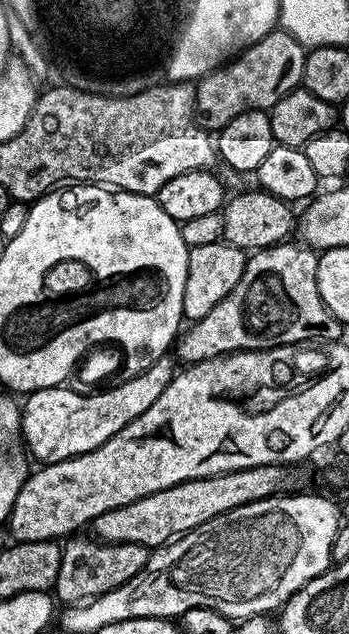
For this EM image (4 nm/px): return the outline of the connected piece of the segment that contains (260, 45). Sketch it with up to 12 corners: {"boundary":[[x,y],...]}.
{"boundary":[[270,31],[197,80],[194,118],[217,133],[299,90],[307,48]]}

